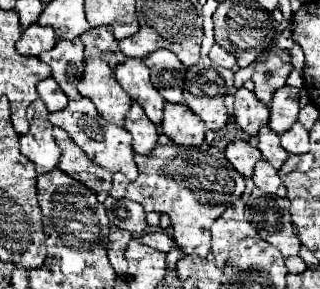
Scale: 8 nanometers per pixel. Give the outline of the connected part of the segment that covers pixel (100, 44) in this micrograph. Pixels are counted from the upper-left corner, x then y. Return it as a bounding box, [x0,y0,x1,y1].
[80,25,124,67]

